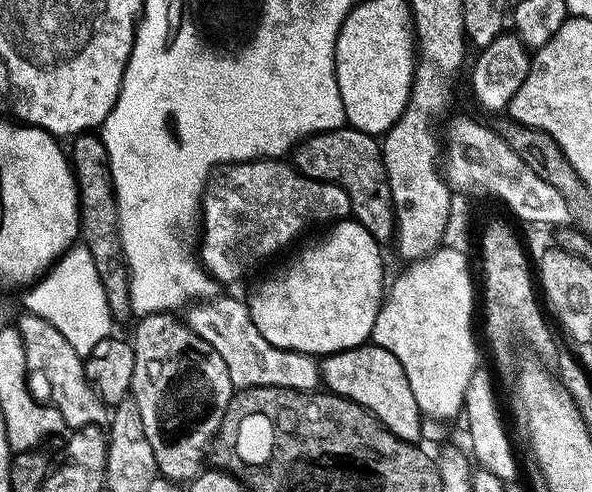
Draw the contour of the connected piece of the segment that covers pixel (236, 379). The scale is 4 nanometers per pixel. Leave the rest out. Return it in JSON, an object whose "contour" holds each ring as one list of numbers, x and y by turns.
{"contour":[[216,297,201,304,201,326,211,338,209,344,220,354,229,369,230,380,237,390,249,388,297,389,316,391,322,385,320,363,300,352,283,351,266,342,253,322,250,305,235,298]]}

